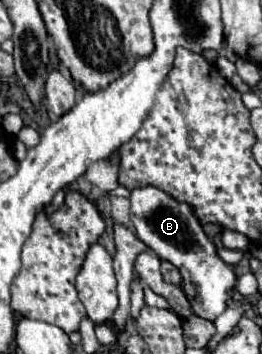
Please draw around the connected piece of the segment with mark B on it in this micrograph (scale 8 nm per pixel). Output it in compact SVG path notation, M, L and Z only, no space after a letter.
M156 187L132 189L130 221L140 241L154 249L160 259L166 259L180 269L184 279L184 293L190 299L192 311L198 317L214 321L226 309L226 299L230 297L230 289L234 289L236 273L232 271L232 265L226 265L216 255L214 243L202 231L190 205L174 201L170 195Z

